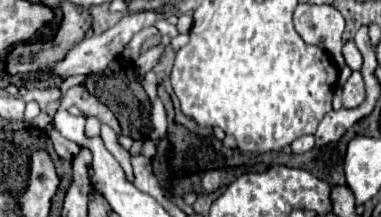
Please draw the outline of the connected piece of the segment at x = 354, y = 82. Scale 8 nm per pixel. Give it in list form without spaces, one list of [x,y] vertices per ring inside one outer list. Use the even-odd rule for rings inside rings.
[[[353,72],[343,86],[343,106],[357,108],[365,100],[365,84],[361,72]]]

